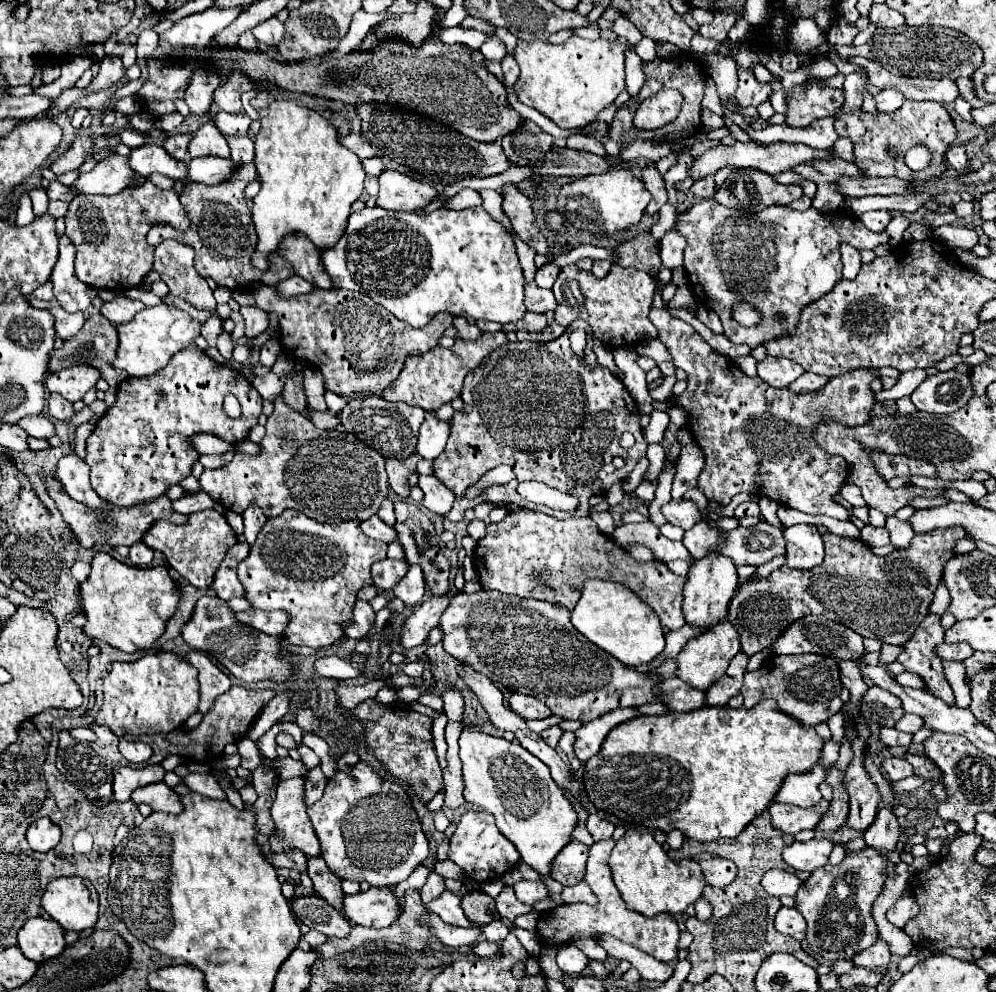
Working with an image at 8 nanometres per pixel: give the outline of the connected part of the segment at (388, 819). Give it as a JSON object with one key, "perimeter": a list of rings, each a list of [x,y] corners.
{"perimeter":[[[357,763],[353,767],[353,775],[357,775],[357,781],[353,781],[343,771],[337,771],[327,781],[323,797],[309,807],[311,823],[323,849],[321,857],[325,859],[329,869],[341,879],[359,883],[367,881],[371,887],[393,887],[405,881],[413,873],[413,869],[427,859],[429,855],[427,837],[421,831],[421,823],[415,815],[415,809],[411,807],[411,799],[405,787],[377,775],[367,763]]]}

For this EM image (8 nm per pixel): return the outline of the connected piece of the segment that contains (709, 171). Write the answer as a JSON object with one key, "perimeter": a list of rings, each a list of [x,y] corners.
{"perimeter":[[[749,141],[749,143],[733,143],[733,145],[721,145],[721,147],[715,147],[707,153],[703,153],[701,157],[697,157],[693,161],[693,165],[689,167],[689,177],[693,181],[697,179],[703,179],[703,177],[709,177],[709,175],[715,175],[719,169],[723,167],[733,167],[733,169],[745,169],[745,167],[753,167],[753,169],[759,169],[763,173],[769,173],[769,175],[777,175],[777,173],[783,173],[783,171],[789,171],[793,165],[799,165],[799,163],[805,163],[805,161],[811,161],[811,159],[825,159],[825,157],[831,157],[835,155],[833,151],[821,151],[821,149],[813,149],[809,145],[801,145],[801,143],[771,143],[771,145],[761,145],[757,141]]]}

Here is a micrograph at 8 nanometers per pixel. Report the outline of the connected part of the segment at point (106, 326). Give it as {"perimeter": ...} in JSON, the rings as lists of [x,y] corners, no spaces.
{"perimeter":[[[91,315],[77,335],[65,339],[61,349],[53,349],[49,353],[49,365],[47,367],[49,367],[49,371],[61,371],[63,367],[71,367],[71,365],[77,365],[77,363],[87,363],[91,367],[97,367],[97,371],[109,383],[109,387],[117,387],[121,383],[121,379],[125,379],[125,373],[121,373],[119,369],[113,369],[111,361],[113,361],[115,353],[117,353],[115,327],[107,319],[103,319],[101,315]]]}

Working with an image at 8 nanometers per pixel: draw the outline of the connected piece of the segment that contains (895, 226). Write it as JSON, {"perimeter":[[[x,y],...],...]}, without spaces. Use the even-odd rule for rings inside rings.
{"perimeter":[[[895,215],[891,221],[889,221],[889,225],[885,227],[885,231],[889,233],[889,245],[891,247],[895,247],[895,245],[899,245],[901,241],[903,241],[903,231],[909,227],[909,219],[907,217],[903,217],[903,215]]]}

